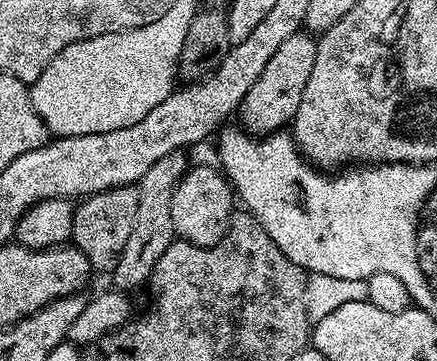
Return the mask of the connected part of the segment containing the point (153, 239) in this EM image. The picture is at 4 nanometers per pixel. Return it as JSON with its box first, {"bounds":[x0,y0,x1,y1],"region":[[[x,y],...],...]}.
{"bounds":[111,152,191,292],"region":[[[176,152],[163,156],[163,160],[155,160],[147,172],[135,183],[139,192],[139,209],[135,211],[135,228],[131,228],[131,236],[127,236],[127,245],[119,258],[119,264],[111,272],[112,285],[122,292],[130,292],[135,286],[147,283],[153,277],[155,264],[159,264],[159,256],[167,252],[167,248],[175,240],[173,221],[171,220],[171,200],[175,200],[175,188],[181,183],[191,162],[184,158],[185,154]]]}

